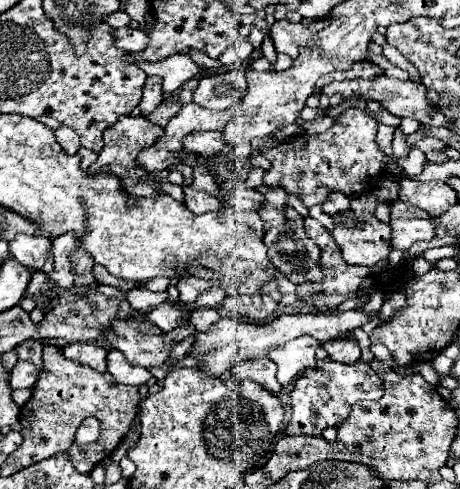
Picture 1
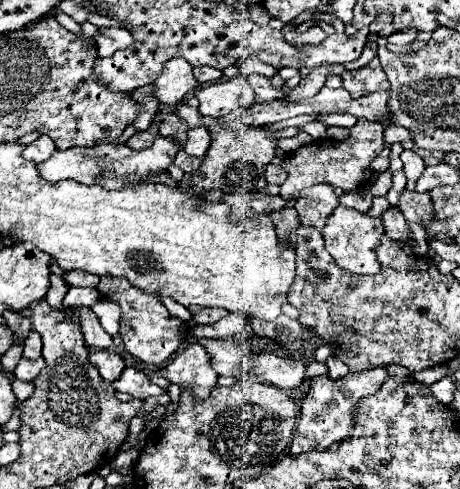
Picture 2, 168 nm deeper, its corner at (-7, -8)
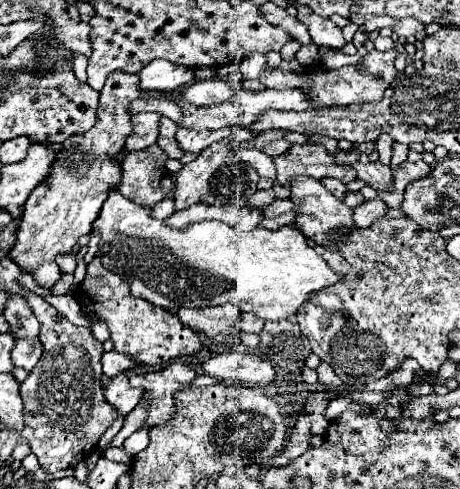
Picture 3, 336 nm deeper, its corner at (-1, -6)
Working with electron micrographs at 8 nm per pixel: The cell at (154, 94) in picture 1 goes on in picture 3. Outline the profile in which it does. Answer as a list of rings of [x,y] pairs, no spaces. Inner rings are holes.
[[[121,72],[111,74],[101,90],[97,124],[89,132],[63,142],[63,150],[57,152],[51,174],[27,198],[9,258],[23,272],[31,274],[39,286],[53,288],[53,284],[61,278],[59,266],[55,264],[55,254],[69,252],[77,244],[79,236],[91,232],[91,224],[99,216],[107,190],[117,188],[121,166],[107,156],[117,156],[133,132],[129,106],[139,98],[139,94],[139,76]]]

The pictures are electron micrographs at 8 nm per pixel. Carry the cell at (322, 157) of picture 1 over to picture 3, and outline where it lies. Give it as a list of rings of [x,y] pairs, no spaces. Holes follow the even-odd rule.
[[[365,142],[365,144],[353,144],[351,152],[343,152],[343,150],[337,150],[335,154],[329,154],[321,144],[291,144],[291,148],[281,154],[281,156],[275,156],[273,162],[277,166],[277,182],[283,186],[283,188],[289,188],[289,180],[291,178],[297,178],[297,176],[311,176],[311,178],[325,178],[325,176],[331,176],[331,178],[339,178],[343,184],[351,182],[357,178],[357,172],[353,168],[353,164],[359,160],[361,154],[371,154],[375,150],[375,142]]]

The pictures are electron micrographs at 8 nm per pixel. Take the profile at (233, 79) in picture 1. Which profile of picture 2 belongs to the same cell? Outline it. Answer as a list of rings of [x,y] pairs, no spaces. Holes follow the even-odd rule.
[[[235,76],[225,82],[215,82],[197,88],[195,98],[199,100],[199,112],[203,116],[221,118],[239,108],[251,106],[251,102],[255,100],[255,92],[251,90],[243,76]]]

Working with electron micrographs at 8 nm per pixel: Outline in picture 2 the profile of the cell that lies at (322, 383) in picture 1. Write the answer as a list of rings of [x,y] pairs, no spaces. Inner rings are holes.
[[[371,368],[365,372],[351,372],[341,380],[313,378],[311,390],[305,396],[303,406],[301,406],[301,420],[299,420],[299,426],[293,434],[293,444],[289,448],[289,453],[298,455],[309,452],[309,450],[327,450],[333,442],[343,440],[353,428],[355,404],[363,396],[375,394],[387,376],[389,376],[387,368]]]

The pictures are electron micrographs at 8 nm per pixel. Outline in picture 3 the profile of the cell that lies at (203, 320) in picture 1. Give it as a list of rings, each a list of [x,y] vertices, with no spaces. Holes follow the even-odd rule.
[[[233,304],[211,306],[211,308],[179,308],[177,316],[189,328],[205,334],[207,338],[225,338],[225,342],[239,342],[237,316],[239,310]]]

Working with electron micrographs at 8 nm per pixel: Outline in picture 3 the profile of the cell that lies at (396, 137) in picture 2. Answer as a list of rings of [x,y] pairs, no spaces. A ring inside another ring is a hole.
[[[381,134],[377,138],[377,152],[379,152],[379,162],[381,164],[389,164],[389,160],[391,160],[391,146],[393,146],[393,138],[389,134]]]

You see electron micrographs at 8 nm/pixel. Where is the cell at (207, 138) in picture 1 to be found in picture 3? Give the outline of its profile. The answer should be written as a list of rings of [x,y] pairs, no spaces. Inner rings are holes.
[[[179,128],[177,130],[177,142],[179,148],[187,154],[199,154],[213,142],[223,140],[225,136],[231,136],[231,128],[221,128],[221,130],[189,130],[189,128]]]

